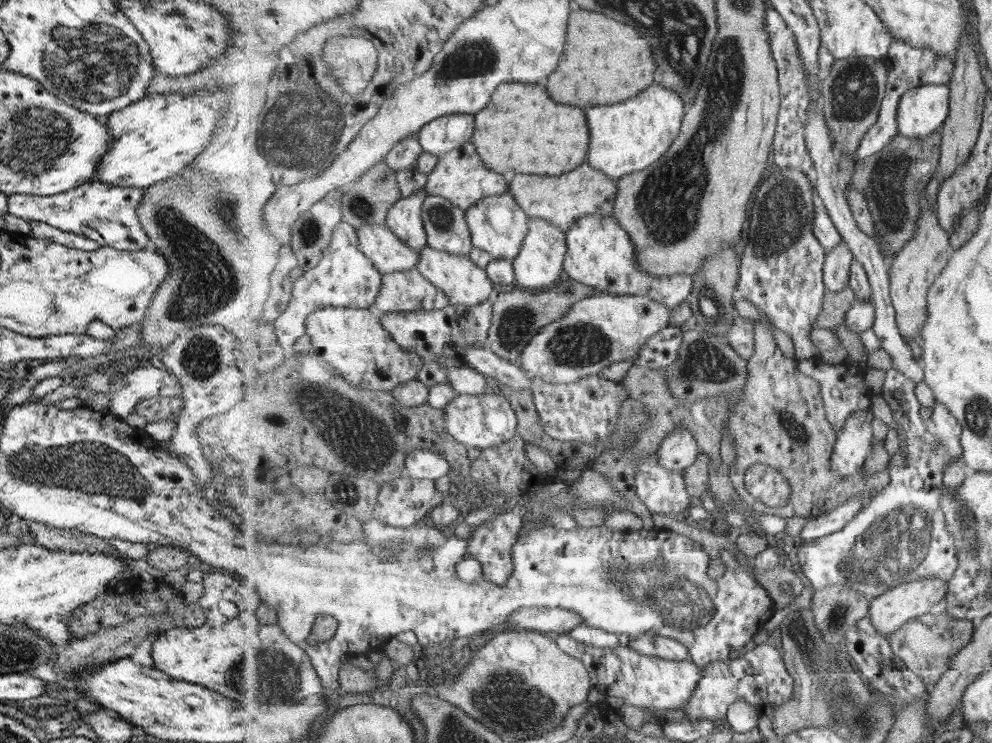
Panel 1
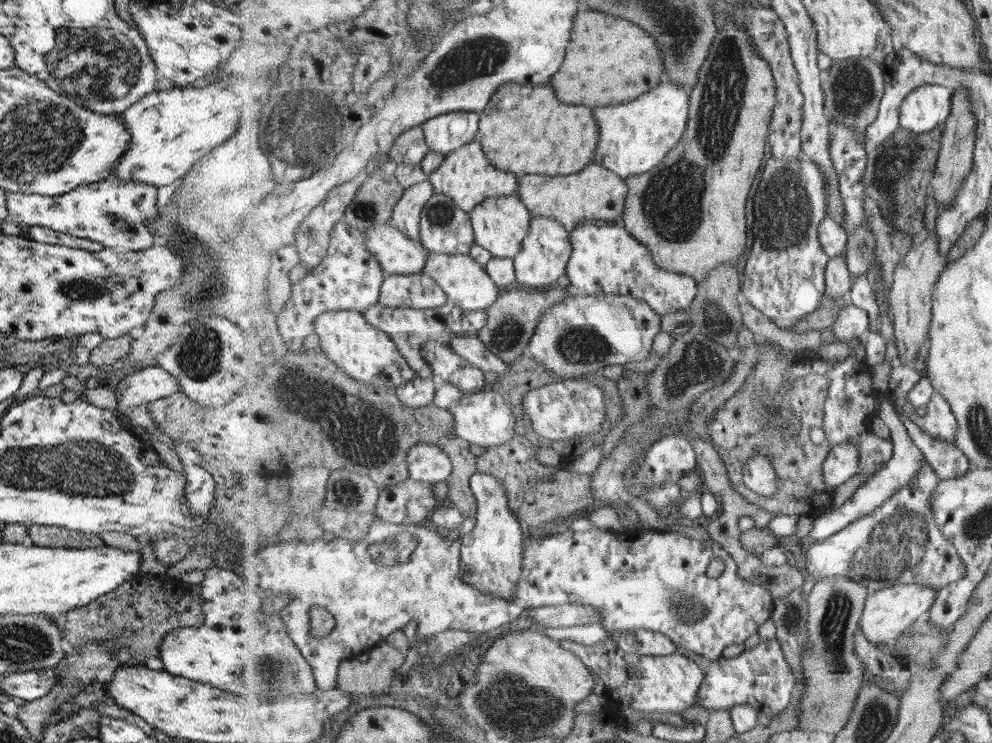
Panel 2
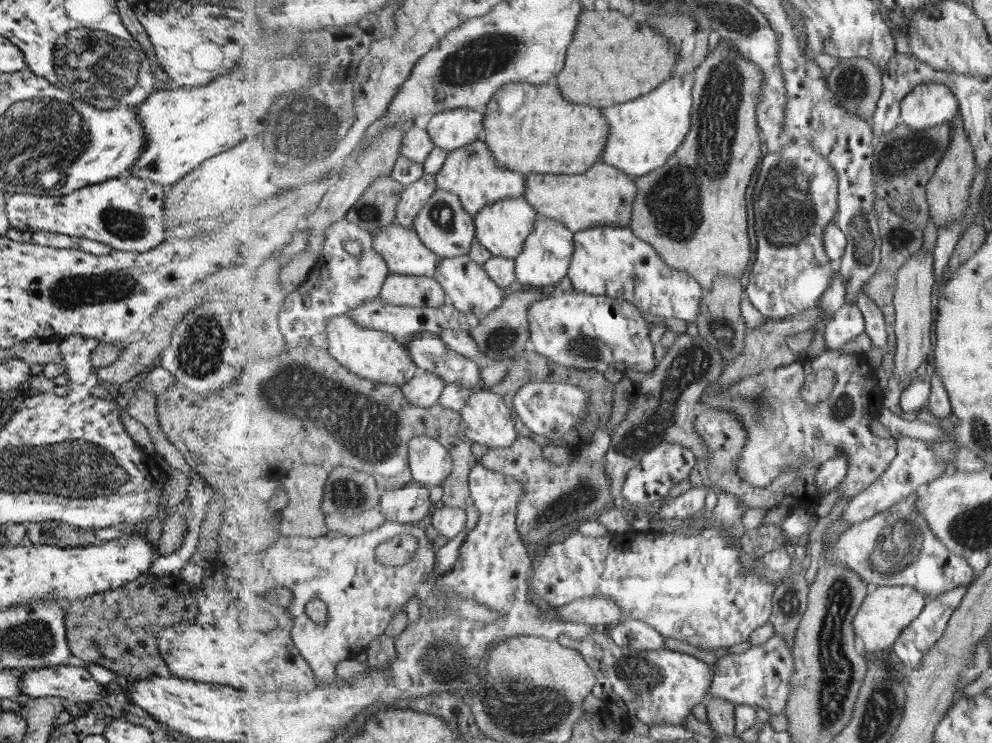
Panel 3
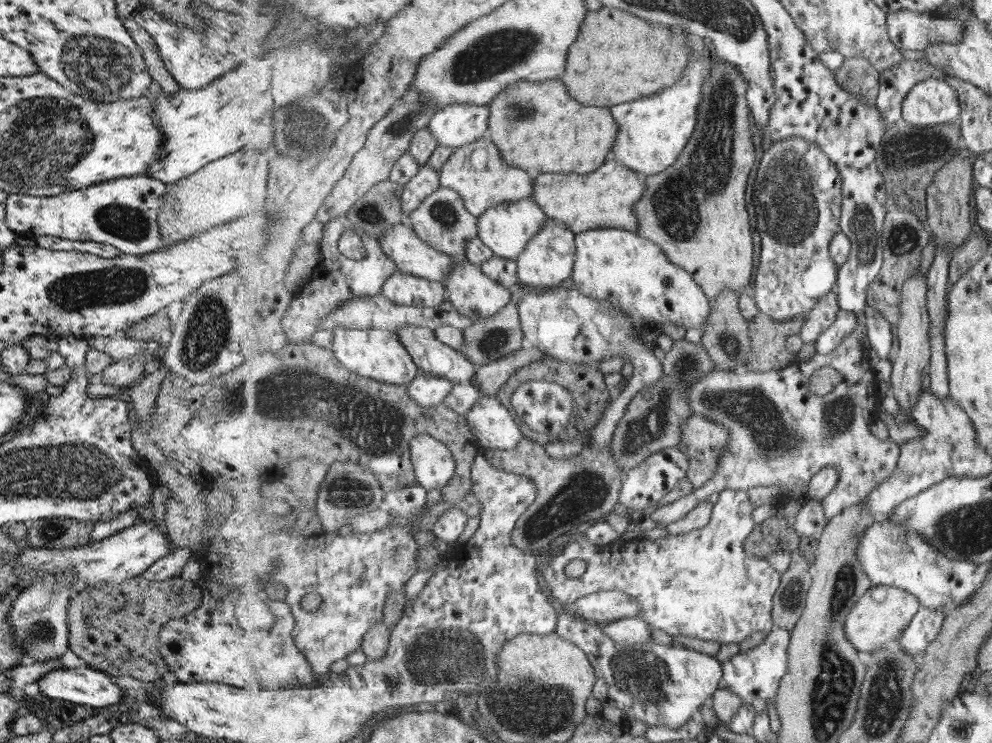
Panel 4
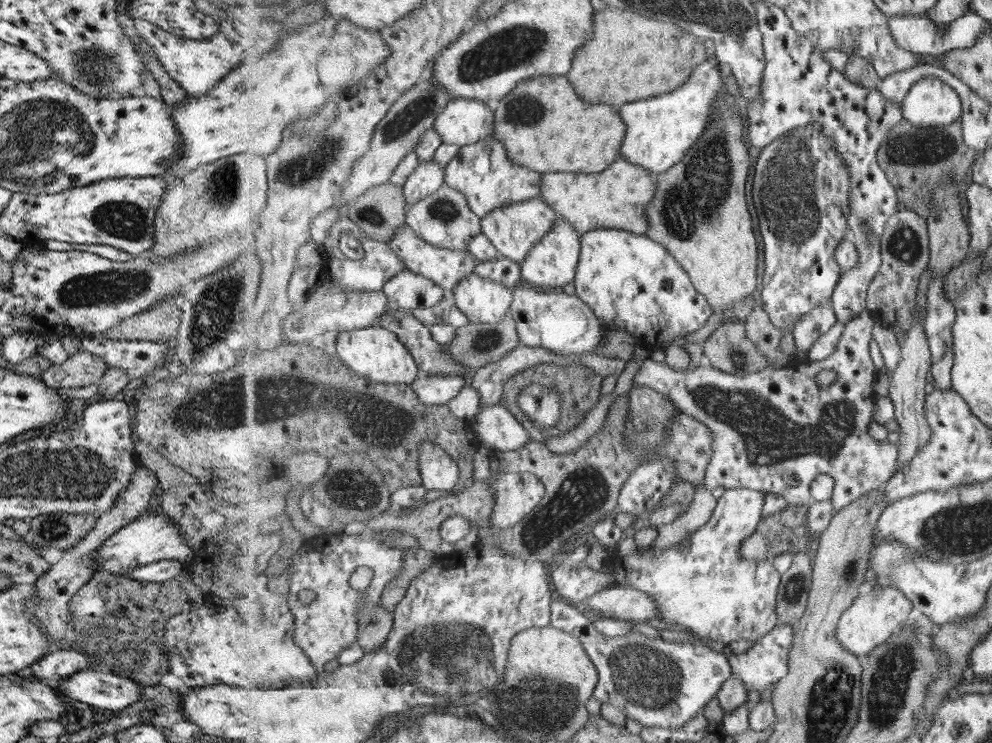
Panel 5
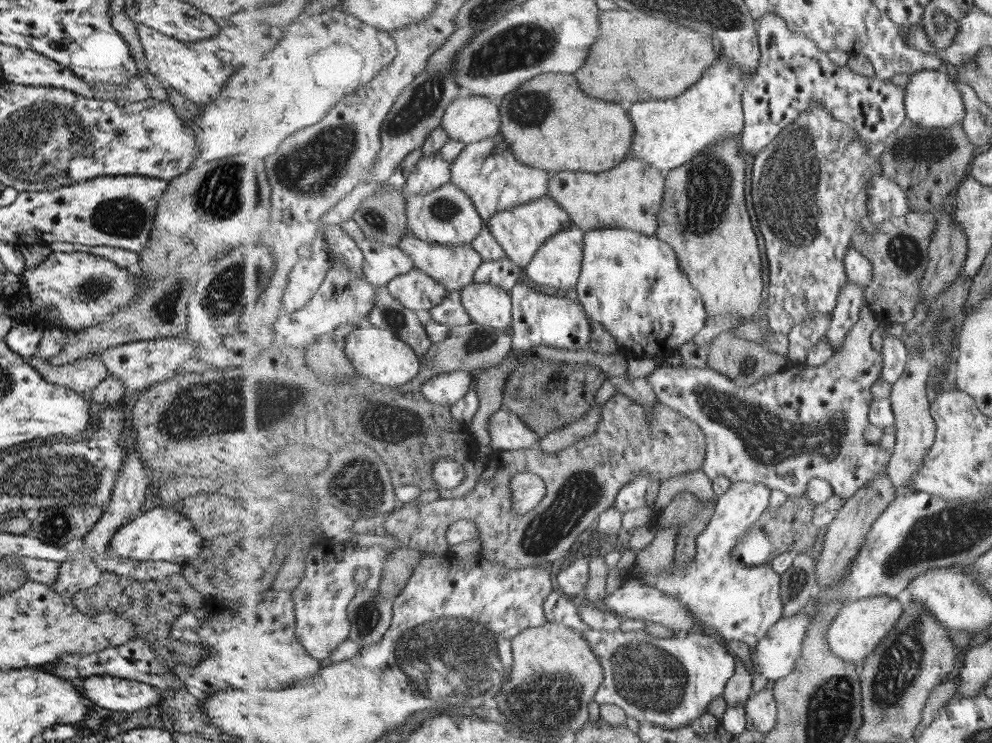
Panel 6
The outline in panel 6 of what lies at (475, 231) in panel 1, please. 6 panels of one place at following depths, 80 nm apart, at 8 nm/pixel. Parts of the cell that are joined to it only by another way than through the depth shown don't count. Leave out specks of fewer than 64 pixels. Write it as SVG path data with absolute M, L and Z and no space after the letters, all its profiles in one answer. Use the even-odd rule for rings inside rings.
M545 195L540 199L498 212L486 221L491 235L497 239L501 247L505 249L505 255L514 260L521 268L525 268L539 252L539 248L551 237L563 232L571 225L575 225L570 219L569 213L561 208L552 196Z

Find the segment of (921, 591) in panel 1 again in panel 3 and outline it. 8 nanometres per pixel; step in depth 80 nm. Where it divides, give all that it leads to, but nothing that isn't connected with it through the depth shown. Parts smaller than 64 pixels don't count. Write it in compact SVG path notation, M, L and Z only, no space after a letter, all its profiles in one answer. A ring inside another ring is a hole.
M883 586L871 589L853 621L853 630L863 641L867 655L889 652L911 622L917 620L926 603L925 596L909 586Z

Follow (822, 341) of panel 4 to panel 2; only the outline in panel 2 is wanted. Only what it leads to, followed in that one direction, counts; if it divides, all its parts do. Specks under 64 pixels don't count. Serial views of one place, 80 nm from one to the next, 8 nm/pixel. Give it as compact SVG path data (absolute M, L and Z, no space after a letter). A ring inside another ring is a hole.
M849 303L841 309L838 321L831 327L839 340L857 338L871 329L871 319L867 310Z

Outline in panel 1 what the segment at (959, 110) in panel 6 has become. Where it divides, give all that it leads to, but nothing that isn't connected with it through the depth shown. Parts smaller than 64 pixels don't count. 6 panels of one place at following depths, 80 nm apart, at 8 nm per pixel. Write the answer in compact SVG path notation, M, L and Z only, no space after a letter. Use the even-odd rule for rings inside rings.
M913 85L899 101L898 132L913 139L929 138L950 114L949 85Z

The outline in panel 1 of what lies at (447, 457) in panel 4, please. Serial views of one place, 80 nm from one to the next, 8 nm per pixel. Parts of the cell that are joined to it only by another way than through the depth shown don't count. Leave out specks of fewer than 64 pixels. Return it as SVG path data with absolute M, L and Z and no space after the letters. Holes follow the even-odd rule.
M429 448L414 450L406 459L406 474L411 479L437 480L441 476L452 476L451 469L445 454L437 454Z

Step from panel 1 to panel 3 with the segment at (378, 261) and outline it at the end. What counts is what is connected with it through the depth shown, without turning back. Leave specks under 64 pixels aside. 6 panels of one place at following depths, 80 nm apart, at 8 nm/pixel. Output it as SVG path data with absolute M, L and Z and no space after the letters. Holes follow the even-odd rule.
M393 224L376 231L373 249L387 261L391 273L434 276L443 257L427 248L413 227Z

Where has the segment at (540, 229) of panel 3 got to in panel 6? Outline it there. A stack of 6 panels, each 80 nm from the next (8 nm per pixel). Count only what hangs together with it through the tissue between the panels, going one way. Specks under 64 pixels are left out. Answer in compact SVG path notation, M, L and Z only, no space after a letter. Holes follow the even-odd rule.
M571 225L559 234L551 236L545 244L539 248L534 259L523 269L527 274L528 282L536 287L551 286L559 290L575 290L578 285L582 262L584 260L584 239L586 234L577 225Z

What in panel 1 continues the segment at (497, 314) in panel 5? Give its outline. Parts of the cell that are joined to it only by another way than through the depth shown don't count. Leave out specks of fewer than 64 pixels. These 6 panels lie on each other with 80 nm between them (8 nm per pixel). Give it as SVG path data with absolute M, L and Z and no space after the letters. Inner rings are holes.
M426 246L420 251L420 262L416 267L423 276L428 277L450 298L456 306L476 307L483 304L489 297L496 295L493 290L495 282L485 268L472 259L470 255L457 255Z

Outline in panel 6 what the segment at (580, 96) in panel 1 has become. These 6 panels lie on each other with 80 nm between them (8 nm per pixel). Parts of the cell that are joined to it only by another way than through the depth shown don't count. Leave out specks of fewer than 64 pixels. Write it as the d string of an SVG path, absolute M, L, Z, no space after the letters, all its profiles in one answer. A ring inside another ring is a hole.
M617 8L601 12L599 40L575 76L589 96L629 106L641 100L673 100L683 95L718 58L711 32L697 32L643 10Z

